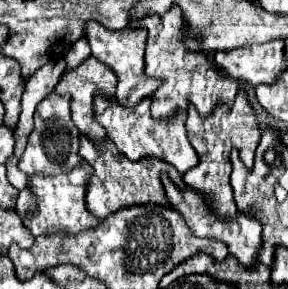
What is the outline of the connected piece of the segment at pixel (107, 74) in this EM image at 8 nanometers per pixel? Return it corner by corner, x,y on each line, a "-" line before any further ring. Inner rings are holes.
88,56
88,60
84,60
84,64
64,72
64,76
60,78
60,84
56,86
56,92
70,94
70,98
72,98
70,100
72,122
78,126
80,134
86,134
88,138
92,138
96,142
104,140
104,128
100,128
100,124
96,124
96,120
94,120
94,94
96,92
106,92
108,96
112,96
114,90
116,90
116,82
118,82
116,74
106,64
96,60
94,56

